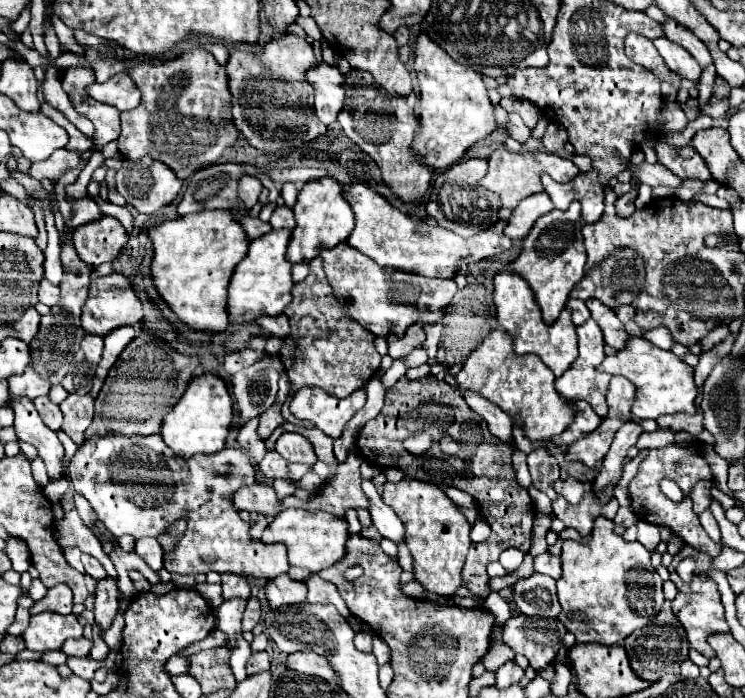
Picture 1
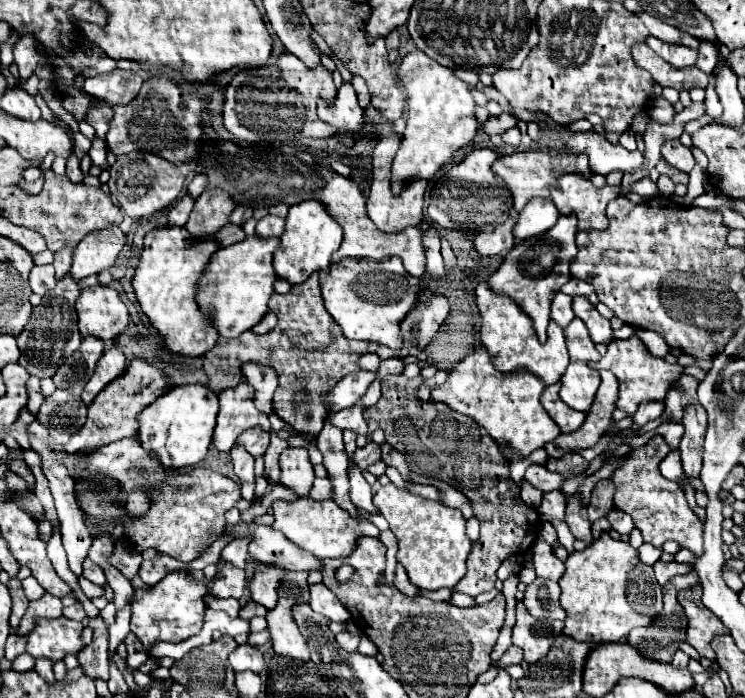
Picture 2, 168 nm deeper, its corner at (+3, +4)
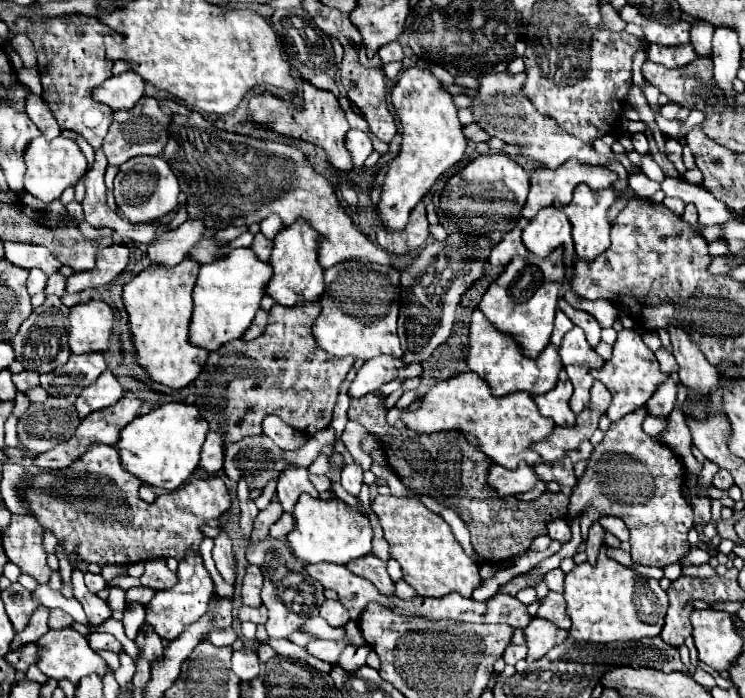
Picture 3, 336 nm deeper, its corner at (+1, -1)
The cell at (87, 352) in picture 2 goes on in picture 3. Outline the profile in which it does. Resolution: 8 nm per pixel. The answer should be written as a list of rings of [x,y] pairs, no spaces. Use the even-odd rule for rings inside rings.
[[[88,353],[88,355],[72,355],[70,361],[56,369],[54,373],[74,373],[74,375],[82,375],[88,381],[94,381],[102,371],[106,369],[106,361],[102,353]]]

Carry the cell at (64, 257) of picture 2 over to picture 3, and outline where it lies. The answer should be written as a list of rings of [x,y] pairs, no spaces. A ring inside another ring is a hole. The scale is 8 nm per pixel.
[[[54,273],[50,279],[48,279],[48,285],[46,285],[46,295],[54,293],[58,297],[62,297],[66,291],[66,277],[62,273]]]

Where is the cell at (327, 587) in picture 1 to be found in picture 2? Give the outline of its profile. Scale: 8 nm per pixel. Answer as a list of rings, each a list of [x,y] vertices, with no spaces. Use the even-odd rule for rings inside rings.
[[[314,584],[310,590],[310,608],[332,622],[348,622],[350,612],[344,608],[344,604],[330,592],[324,584]]]

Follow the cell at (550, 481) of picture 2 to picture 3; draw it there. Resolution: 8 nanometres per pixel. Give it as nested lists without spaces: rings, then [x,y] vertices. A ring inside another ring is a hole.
[[[520,463],[516,471],[508,471],[502,465],[492,465],[488,473],[488,483],[496,487],[498,495],[518,495],[530,491],[540,477],[532,471],[530,465]]]

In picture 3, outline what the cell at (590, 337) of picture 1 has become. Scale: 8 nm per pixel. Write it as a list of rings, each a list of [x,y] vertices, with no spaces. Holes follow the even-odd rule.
[[[574,327],[572,331],[568,331],[568,335],[564,335],[560,345],[560,357],[574,385],[570,407],[574,413],[580,413],[582,409],[588,407],[590,401],[590,387],[594,383],[590,369],[602,365],[604,359],[592,347],[588,347],[584,339],[584,331],[580,331],[580,327]]]

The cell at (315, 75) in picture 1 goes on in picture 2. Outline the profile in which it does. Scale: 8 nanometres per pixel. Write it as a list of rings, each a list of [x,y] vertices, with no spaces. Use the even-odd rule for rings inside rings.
[[[342,84],[342,88],[338,90],[338,98],[334,106],[330,106],[330,110],[326,110],[326,106],[318,106],[318,116],[322,122],[328,122],[340,130],[366,134],[362,110],[358,106],[356,92],[350,84]]]

